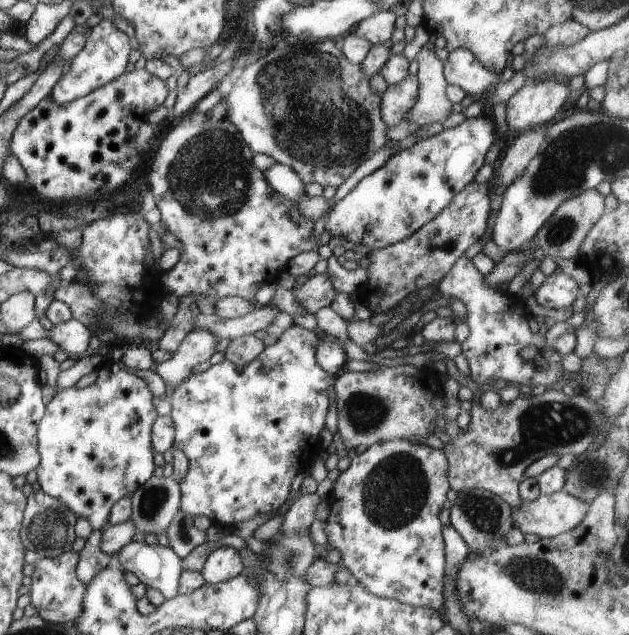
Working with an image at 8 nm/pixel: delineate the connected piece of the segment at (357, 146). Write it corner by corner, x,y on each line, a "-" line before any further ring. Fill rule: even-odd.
285,38
283,42
279,42
273,50
269,50
263,58
259,58
257,62
251,62
247,66
240,66
238,68
233,68
227,78
229,78
229,92
227,94
221,94
221,99
219,102
223,102
225,106
225,116
227,116
227,122
233,124
234,128
237,128
238,134
241,134
245,145
254,154
266,154
273,158
275,163
280,163
289,166
292,170
297,172
297,176
301,178
303,183
307,182
317,182
321,187
325,188
327,186
340,186
349,177
349,174
363,162
367,160
377,148
381,148
388,138
385,137
386,125
381,116
379,116
379,108
382,96
379,94
371,94
369,90
369,82
365,76
363,76
363,70
359,64
351,64
343,58
339,47
337,46
338,41
333,39
322,39
314,40
311,38

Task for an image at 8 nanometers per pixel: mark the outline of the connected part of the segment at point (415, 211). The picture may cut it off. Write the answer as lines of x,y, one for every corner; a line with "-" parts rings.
485,116
467,118
459,126
417,140
411,147
389,156
380,168
361,178
333,205
325,216
325,230
331,237
342,236
372,251
408,238
471,183
494,141
494,123

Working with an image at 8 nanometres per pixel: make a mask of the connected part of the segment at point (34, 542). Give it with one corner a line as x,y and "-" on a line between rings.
40,490
31,492
26,498
25,509
21,520
19,538
21,544
27,551
34,552
37,560
43,558
55,558
63,552
72,551
72,543
76,536
74,535
73,524
76,517
69,511
67,506
61,504
57,498
51,498
43,494

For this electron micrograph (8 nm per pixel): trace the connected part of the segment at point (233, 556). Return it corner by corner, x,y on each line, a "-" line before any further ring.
219,546
208,554
199,570
204,583
211,585
234,578
241,572
242,563
237,550

